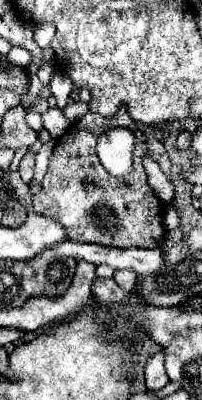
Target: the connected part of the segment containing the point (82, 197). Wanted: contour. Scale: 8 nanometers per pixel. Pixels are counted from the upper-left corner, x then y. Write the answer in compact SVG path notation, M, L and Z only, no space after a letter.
M87 113L79 121L75 121L63 137L57 139L55 151L49 159L49 169L41 183L41 193L33 197L33 207L39 215L59 221L65 227L67 237L73 241L99 243L109 247L155 249L165 237L163 203L157 199L151 185L147 183L147 173L143 169L143 157L147 153L143 131L137 127L137 123L127 125L137 137L133 171L127 173L127 177L113 177L103 169L95 153L99 133L111 127L119 127L115 117Z

